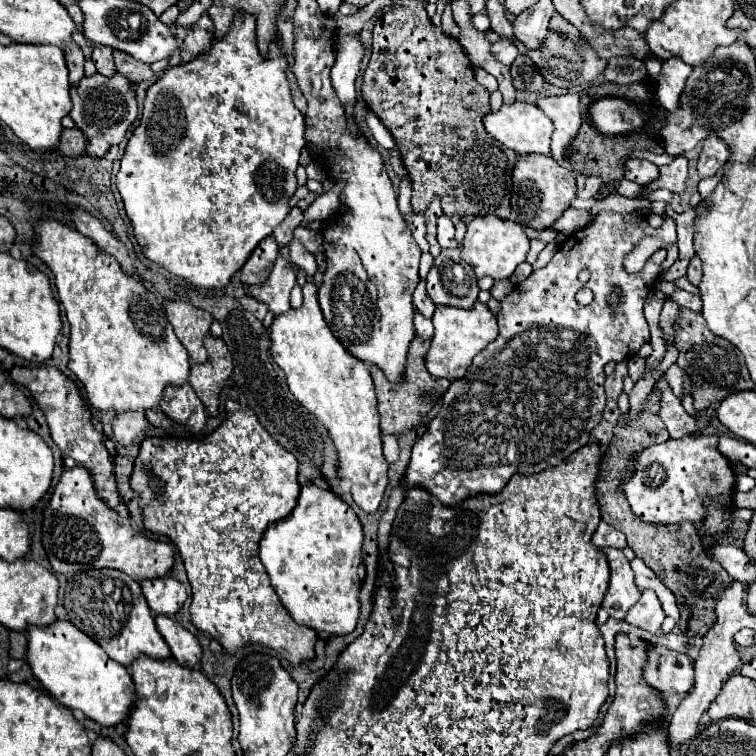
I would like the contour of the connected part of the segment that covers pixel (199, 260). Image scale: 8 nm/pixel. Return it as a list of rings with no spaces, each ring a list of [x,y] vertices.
[[[237,14],[233,18],[233,26],[231,26],[229,34],[223,40],[213,40],[209,54],[199,56],[189,64],[179,64],[179,66],[165,70],[165,74],[155,84],[149,86],[145,102],[143,102],[143,114],[141,114],[139,126],[133,130],[133,136],[127,142],[115,182],[117,182],[119,194],[125,202],[125,212],[131,220],[131,226],[133,226],[133,232],[135,232],[135,238],[141,246],[143,256],[149,258],[151,262],[159,264],[161,268],[169,270],[175,278],[181,278],[197,288],[207,288],[207,290],[225,288],[229,284],[229,280],[235,276],[235,272],[243,268],[243,264],[247,262],[251,252],[257,248],[257,244],[263,238],[271,236],[273,230],[287,218],[289,200],[293,198],[293,194],[297,190],[295,168],[299,164],[299,154],[305,146],[305,120],[293,104],[293,98],[289,92],[289,82],[285,78],[285,66],[287,66],[285,54],[279,50],[277,44],[273,44],[269,48],[267,60],[259,54],[257,42],[255,42],[255,16]]]

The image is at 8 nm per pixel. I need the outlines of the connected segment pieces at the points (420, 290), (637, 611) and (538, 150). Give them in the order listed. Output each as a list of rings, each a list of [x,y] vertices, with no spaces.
[[[421,280],[421,282],[417,284],[417,288],[415,288],[415,292],[413,292],[413,304],[415,304],[415,308],[417,308],[417,312],[419,312],[421,316],[425,316],[425,318],[431,318],[431,316],[433,316],[435,308],[433,308],[433,302],[429,300],[429,296],[427,296],[425,280]]]
[[[643,590],[639,602],[629,608],[625,620],[651,634],[657,634],[661,630],[661,622],[665,620],[665,612],[661,608],[657,594],[653,590]]]
[[[513,102],[503,104],[501,110],[491,112],[483,120],[485,130],[507,148],[515,150],[517,154],[551,154],[551,134],[553,134],[553,122],[535,106],[529,102]]]

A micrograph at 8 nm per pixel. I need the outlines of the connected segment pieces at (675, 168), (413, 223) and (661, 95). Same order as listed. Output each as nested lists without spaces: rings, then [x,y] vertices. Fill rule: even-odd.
[[[683,154],[675,156],[671,164],[661,166],[659,172],[661,174],[659,174],[657,180],[653,180],[647,186],[643,186],[643,192],[645,194],[651,194],[651,192],[655,192],[659,188],[673,188],[673,194],[685,192],[685,188],[687,188],[685,182],[689,178],[689,170],[687,170],[687,158]]]
[[[413,214],[413,216],[407,216],[405,220],[407,220],[409,230],[411,230],[415,242],[419,244],[421,252],[427,252],[429,250],[429,244],[425,240],[425,220],[423,220],[423,214]]]
[[[669,58],[663,62],[663,70],[657,82],[657,100],[661,102],[661,106],[669,112],[677,112],[679,110],[679,100],[681,94],[685,90],[685,82],[689,78],[689,74],[693,72],[693,66],[685,64],[683,60],[677,58]]]

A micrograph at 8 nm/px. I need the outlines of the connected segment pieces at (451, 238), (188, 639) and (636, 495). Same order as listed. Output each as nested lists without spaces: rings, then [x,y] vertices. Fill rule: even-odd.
[[[443,214],[437,220],[437,240],[441,244],[441,248],[457,248],[457,240],[455,240],[455,224],[451,222],[451,218],[447,214]]]
[[[165,614],[155,616],[155,624],[157,624],[157,630],[161,632],[161,636],[165,638],[165,642],[169,644],[173,658],[179,660],[181,666],[197,668],[199,660],[201,660],[201,646],[197,642],[197,638]]]
[[[683,436],[679,440],[667,440],[663,444],[653,444],[639,454],[633,454],[631,458],[631,472],[627,478],[621,480],[619,490],[625,494],[625,498],[631,504],[631,510],[649,524],[665,526],[665,524],[677,524],[683,520],[689,520],[693,524],[705,520],[705,502],[707,500],[723,500],[725,504],[731,504],[733,492],[735,492],[735,472],[729,464],[729,460],[719,452],[717,448],[717,436]]]

